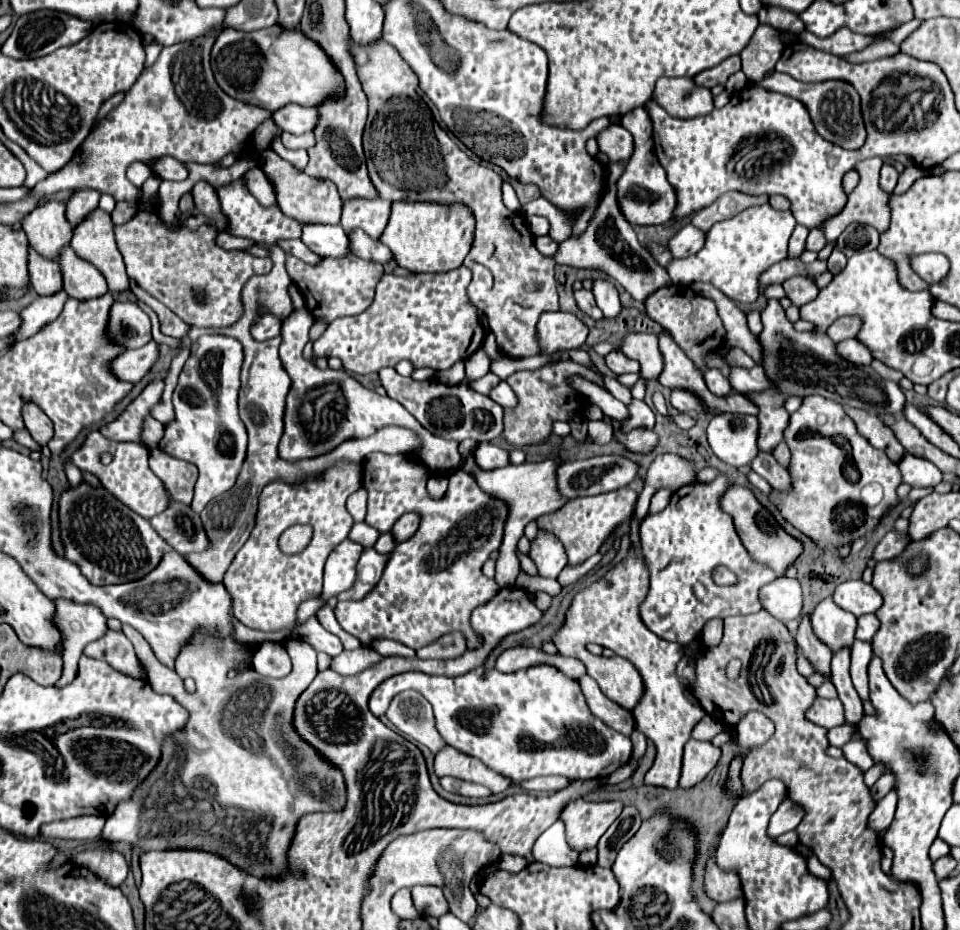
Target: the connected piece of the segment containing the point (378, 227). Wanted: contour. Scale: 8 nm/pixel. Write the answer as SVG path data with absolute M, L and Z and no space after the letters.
M381 198L349 200L343 204L341 226L347 234L359 228L365 234L369 234L373 240L379 240L389 220L389 208L391 208L391 202L381 200Z

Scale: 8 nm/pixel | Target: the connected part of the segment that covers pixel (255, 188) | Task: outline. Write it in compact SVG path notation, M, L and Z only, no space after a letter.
M253 166L251 170L247 170L241 176L241 180L245 180L245 188L257 198L257 202L261 206L273 206L273 204L277 204L275 186L273 186L269 176L259 166Z

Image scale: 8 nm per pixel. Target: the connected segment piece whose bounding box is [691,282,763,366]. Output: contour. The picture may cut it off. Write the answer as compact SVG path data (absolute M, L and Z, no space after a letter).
M697 282L691 288L697 290L697 294L709 296L709 298L715 300L719 316L723 320L723 326L727 330L725 344L745 350L755 360L757 366L763 366L763 346L761 346L761 340L759 340L759 336L755 336L749 330L747 316L735 306L735 302L725 298L725 294L721 294L715 286L709 286L709 284L703 284L703 282Z

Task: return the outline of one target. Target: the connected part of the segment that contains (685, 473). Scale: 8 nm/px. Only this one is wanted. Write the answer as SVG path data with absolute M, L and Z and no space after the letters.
M657 454L655 460L651 462L651 466L647 468L647 476L645 476L645 488L639 494L637 506L635 506L635 516L637 518L645 518L651 496L661 490L661 488L669 488L669 490L679 490L681 486L695 482L697 474L695 474L695 462L677 454Z

